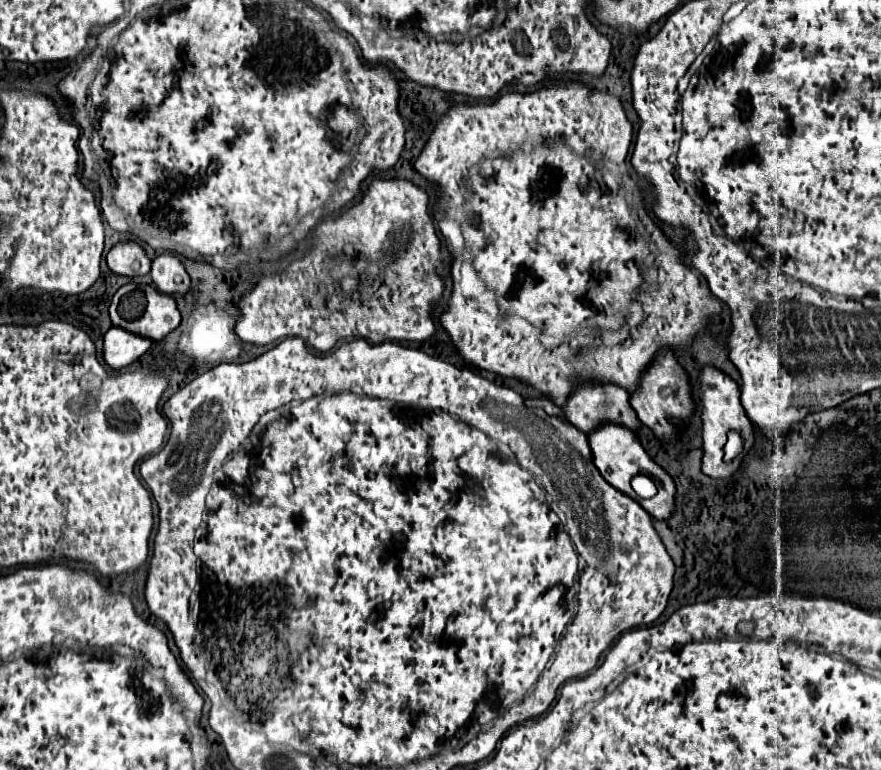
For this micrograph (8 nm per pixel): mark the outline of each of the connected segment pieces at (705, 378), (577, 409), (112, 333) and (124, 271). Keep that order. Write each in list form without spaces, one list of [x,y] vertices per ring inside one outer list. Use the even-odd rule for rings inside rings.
[[[706,366],[706,368],[702,368],[700,378],[702,378],[702,406],[704,406],[704,412],[702,412],[702,422],[704,422],[704,426],[702,426],[702,438],[704,438],[702,472],[706,476],[716,478],[716,480],[724,480],[724,478],[730,478],[734,472],[740,470],[742,458],[754,446],[754,428],[752,428],[752,424],[750,424],[750,420],[748,420],[748,416],[746,416],[746,412],[740,404],[740,390],[738,390],[736,382],[730,376],[726,376],[724,372],[720,372],[716,368]],[[732,428],[742,430],[742,436],[744,436],[746,444],[744,444],[744,452],[732,464],[724,464],[722,462],[722,454],[724,454],[722,446],[726,442],[726,432],[732,430]]]
[[[614,384],[580,386],[568,398],[564,412],[586,436],[596,428],[596,424],[604,424],[604,420],[618,420],[618,424],[632,428],[636,434],[640,430],[640,420],[628,402],[628,392]]]
[[[110,328],[104,334],[104,362],[112,370],[122,370],[134,364],[148,348],[150,340],[142,336],[134,336],[122,328]]]
[[[122,242],[116,244],[108,256],[106,256],[108,268],[118,274],[118,276],[142,276],[150,272],[150,258],[146,256],[146,252],[134,244],[134,242]]]

